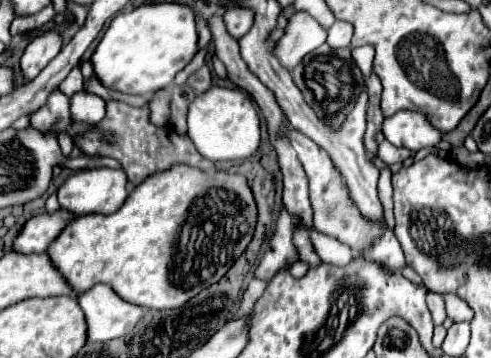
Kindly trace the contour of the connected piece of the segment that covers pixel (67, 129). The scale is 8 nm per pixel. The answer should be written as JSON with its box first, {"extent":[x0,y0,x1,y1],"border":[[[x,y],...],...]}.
{"extent":[30,89,92,139],"border":[[[54,89],[48,97],[48,101],[34,113],[30,113],[30,127],[42,131],[60,135],[66,133],[70,139],[82,137],[86,131],[92,129],[90,123],[74,121],[70,115],[70,97],[66,97],[60,89]]]}

